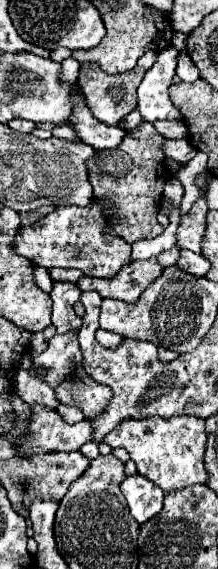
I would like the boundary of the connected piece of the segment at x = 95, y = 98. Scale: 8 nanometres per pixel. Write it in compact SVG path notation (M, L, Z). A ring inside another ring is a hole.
M148 50L144 52L144 56L138 60L138 64L132 68L132 72L126 74L106 74L104 70L100 70L100 66L96 62L92 64L82 64L80 66L80 76L78 76L78 84L82 88L82 92L86 94L88 100L88 108L92 110L94 118L108 124L108 126L116 126L124 116L128 116L134 108L136 108L136 88L142 82L146 70L156 62L156 52Z

